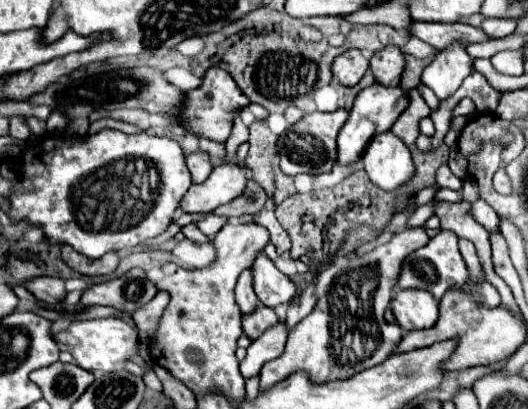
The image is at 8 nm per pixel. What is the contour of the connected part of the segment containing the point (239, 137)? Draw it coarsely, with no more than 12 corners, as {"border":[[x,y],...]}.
{"border":[[240,114],[226,140],[228,160],[234,160],[236,148],[248,140],[248,126]]}

